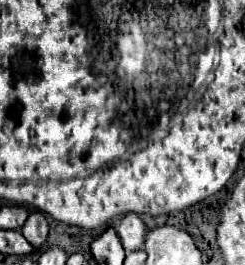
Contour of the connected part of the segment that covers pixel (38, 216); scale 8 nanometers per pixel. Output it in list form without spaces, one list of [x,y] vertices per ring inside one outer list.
[[[31,213],[29,219],[25,221],[25,227],[21,229],[23,237],[27,241],[33,243],[33,247],[41,247],[45,241],[47,241],[47,229],[49,229],[49,223],[47,223],[47,217],[43,213]]]

